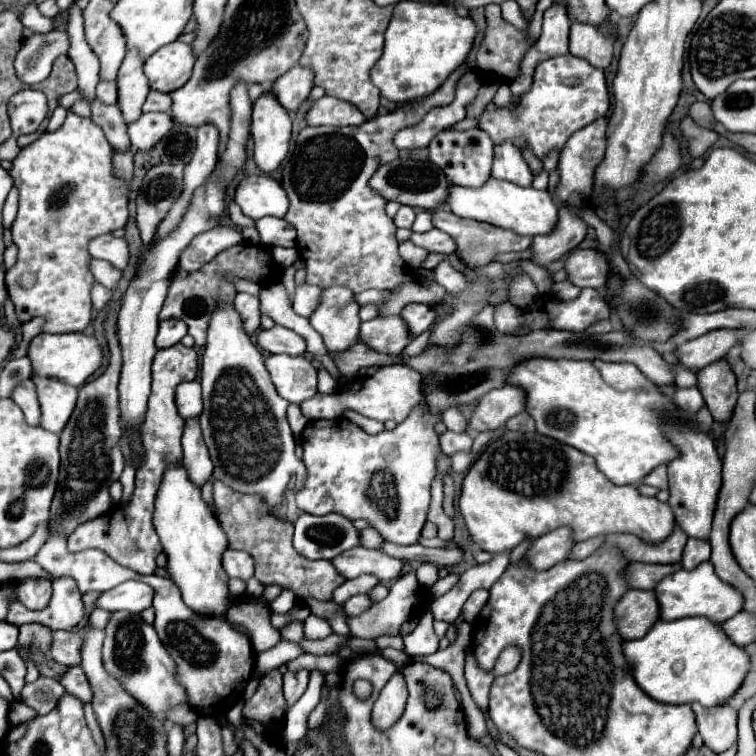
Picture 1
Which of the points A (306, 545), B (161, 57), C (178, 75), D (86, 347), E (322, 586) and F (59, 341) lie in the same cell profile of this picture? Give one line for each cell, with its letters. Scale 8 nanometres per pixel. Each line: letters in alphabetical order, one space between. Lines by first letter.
A
B C
D F
E

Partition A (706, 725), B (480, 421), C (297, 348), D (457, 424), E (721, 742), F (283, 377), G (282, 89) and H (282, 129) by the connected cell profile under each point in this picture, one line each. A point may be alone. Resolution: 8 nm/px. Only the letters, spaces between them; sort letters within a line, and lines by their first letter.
A E
B
C
D
F
G
H

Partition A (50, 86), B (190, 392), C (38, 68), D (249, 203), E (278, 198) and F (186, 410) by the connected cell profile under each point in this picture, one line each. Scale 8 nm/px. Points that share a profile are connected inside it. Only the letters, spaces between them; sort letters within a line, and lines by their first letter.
A
B F
C
D E

